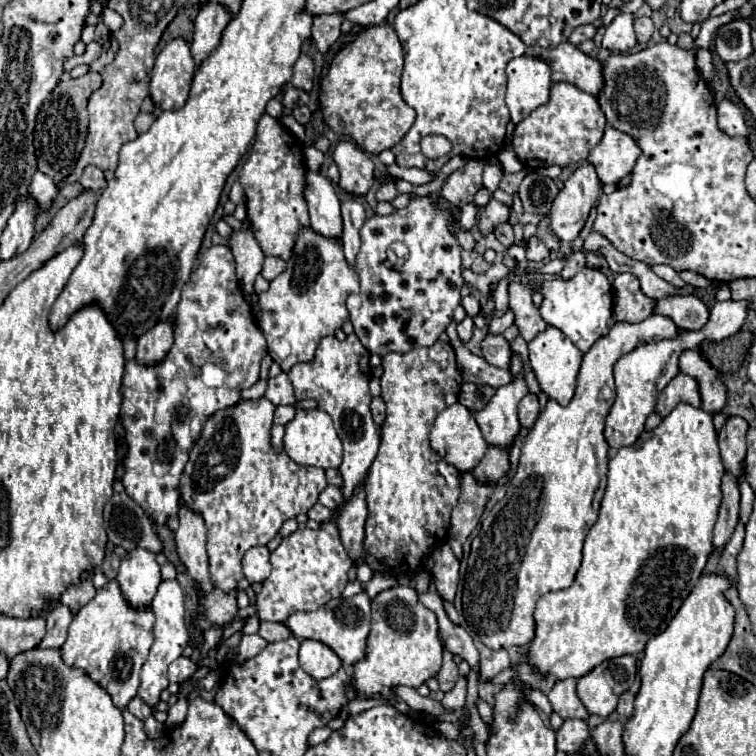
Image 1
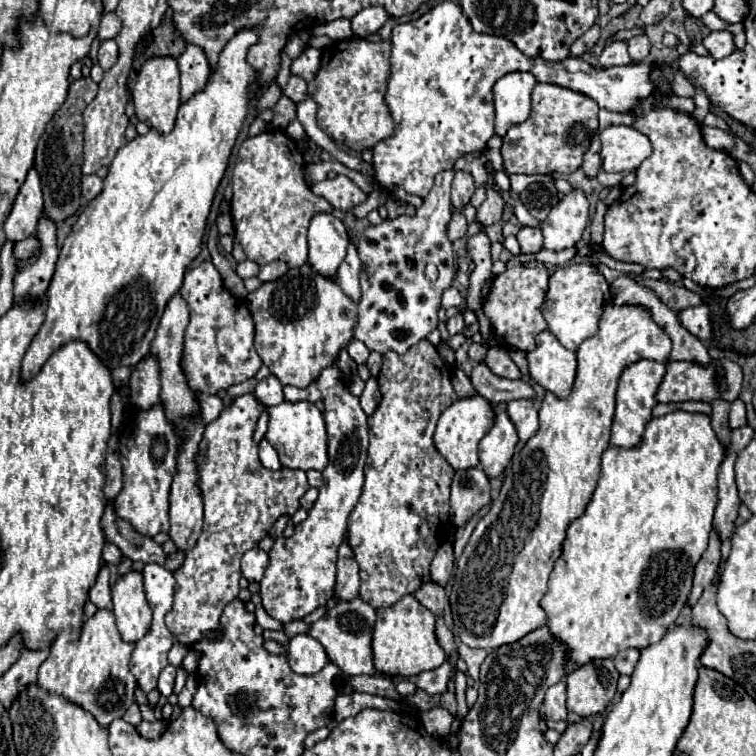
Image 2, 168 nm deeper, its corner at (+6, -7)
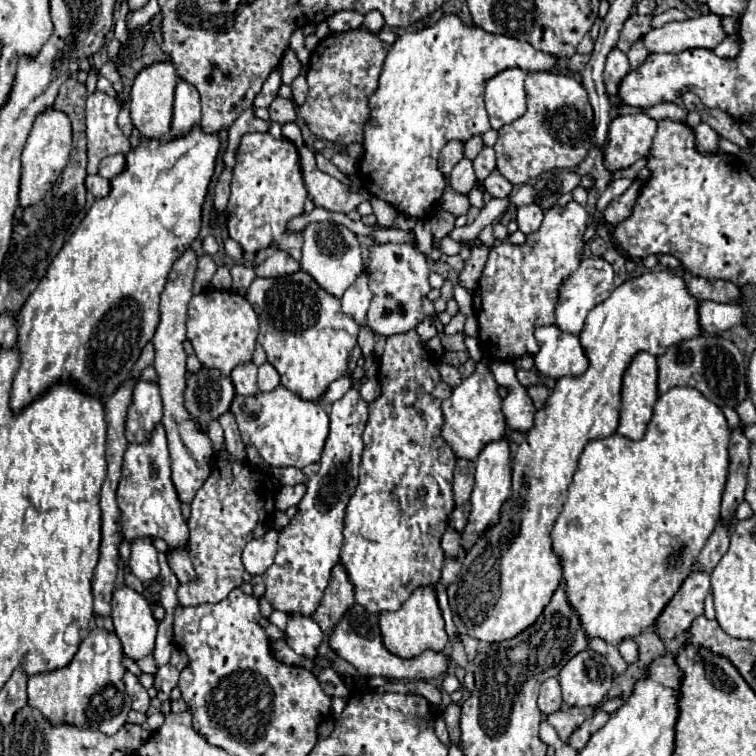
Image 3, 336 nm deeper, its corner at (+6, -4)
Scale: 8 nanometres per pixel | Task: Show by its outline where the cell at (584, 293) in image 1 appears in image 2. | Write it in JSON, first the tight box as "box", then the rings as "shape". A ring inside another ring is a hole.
{"box":[543,263,611,351],"shape":[[[573,263],[559,267],[549,279],[547,299],[543,303],[543,317],[549,325],[549,331],[561,341],[563,347],[577,351],[577,347],[591,335],[597,333],[597,323],[605,305],[611,301],[609,283],[595,265]]]}

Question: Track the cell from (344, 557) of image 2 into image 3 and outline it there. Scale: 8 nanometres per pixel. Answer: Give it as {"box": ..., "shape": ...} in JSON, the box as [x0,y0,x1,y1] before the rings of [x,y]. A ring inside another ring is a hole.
{"box":[313,562,355,634],"shape":[[[339,562],[331,572],[329,586],[325,590],[323,602],[313,614],[313,620],[321,626],[325,634],[329,634],[329,628],[333,628],[333,624],[337,624],[337,620],[343,616],[343,612],[353,604],[355,604],[355,588],[345,566]]]}

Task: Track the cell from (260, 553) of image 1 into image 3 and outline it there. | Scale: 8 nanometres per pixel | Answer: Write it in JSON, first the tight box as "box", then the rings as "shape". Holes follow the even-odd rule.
{"box":[243,530,277,574],"shape":[[[269,530],[263,538],[251,540],[243,550],[243,566],[249,574],[265,574],[277,552],[277,530]]]}

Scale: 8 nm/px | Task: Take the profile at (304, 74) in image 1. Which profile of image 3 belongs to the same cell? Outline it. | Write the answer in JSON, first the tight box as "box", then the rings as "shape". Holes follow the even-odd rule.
{"box":[291,76,307,106],"shape":[[[297,76],[293,80],[293,84],[291,84],[291,90],[293,90],[295,104],[301,106],[305,102],[305,98],[307,98],[307,80],[305,80],[305,76]]]}

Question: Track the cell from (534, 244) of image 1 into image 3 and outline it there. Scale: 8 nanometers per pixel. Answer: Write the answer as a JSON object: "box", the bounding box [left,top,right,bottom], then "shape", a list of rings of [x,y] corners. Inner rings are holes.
{"box":[517,204,543,234],"shape":[[[535,204],[517,208],[517,224],[519,224],[519,230],[523,234],[537,232],[539,226],[541,226],[541,222],[543,222],[543,210],[537,208]]]}

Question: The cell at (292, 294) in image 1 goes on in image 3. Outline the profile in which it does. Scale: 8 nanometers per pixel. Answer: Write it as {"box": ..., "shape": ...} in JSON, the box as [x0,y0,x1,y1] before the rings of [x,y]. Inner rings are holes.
{"box":[245,272,359,400],"shape":[[[307,272],[281,278],[255,278],[245,298],[259,316],[259,338],[267,362],[279,372],[281,384],[303,400],[319,400],[325,388],[345,376],[347,358],[357,344],[359,324],[343,314],[341,302],[323,290]]]}

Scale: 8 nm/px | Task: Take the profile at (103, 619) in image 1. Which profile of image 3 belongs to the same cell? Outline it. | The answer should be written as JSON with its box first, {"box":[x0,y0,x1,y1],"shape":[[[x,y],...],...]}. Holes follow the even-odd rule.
{"box":[27,628,131,736],"shape":[[[93,628],[89,632],[89,636],[79,644],[79,652],[75,654],[75,658],[61,670],[57,668],[53,672],[29,676],[27,694],[29,694],[29,704],[41,710],[43,716],[49,718],[53,724],[65,722],[83,728],[97,728],[103,734],[111,736],[125,726],[127,714],[131,710],[131,698],[125,692],[125,684],[123,684],[125,654],[119,636],[115,632],[103,630],[107,638],[107,650],[99,654],[93,648],[97,632],[101,630]]]}

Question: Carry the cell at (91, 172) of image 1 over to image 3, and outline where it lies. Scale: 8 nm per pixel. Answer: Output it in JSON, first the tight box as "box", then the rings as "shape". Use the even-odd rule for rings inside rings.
{"box":[85,174,109,198],"shape":[[[99,174],[87,176],[85,186],[87,186],[87,192],[91,192],[95,198],[103,198],[103,196],[109,194],[109,180],[101,178]]]}

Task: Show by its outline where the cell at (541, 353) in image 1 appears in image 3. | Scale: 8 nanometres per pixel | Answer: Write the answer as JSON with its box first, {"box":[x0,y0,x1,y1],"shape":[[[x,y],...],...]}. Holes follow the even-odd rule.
{"box":[535,326,589,378],"shape":[[[543,326],[535,330],[539,342],[539,352],[535,358],[535,368],[547,378],[577,378],[585,374],[589,362],[579,344],[579,338],[561,332],[557,326]]]}

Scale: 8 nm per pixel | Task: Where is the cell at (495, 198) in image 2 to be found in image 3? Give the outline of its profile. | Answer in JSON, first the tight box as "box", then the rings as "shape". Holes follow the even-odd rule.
{"box":[483,170,513,198],"shape":[[[493,170],[485,180],[483,188],[493,196],[493,198],[507,198],[513,190],[513,184],[509,184],[497,170]]]}

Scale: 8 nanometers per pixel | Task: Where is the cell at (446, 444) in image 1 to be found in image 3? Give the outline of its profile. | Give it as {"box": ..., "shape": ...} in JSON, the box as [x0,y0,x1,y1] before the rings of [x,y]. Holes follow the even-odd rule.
{"box":[441,362,507,460],"shape":[[[479,362],[477,372],[465,378],[453,390],[453,394],[443,402],[443,418],[445,424],[441,436],[451,446],[455,456],[463,460],[475,460],[485,444],[499,440],[501,436],[507,434],[505,416],[501,412],[501,398],[497,394],[497,382],[493,380],[489,366]]]}

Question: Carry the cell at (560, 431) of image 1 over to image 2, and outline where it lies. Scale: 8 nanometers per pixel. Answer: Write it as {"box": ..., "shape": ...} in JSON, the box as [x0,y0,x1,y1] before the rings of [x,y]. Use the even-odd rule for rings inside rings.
{"box":[449,305,671,651],"shape":[[[607,305],[601,319],[599,319],[599,331],[585,339],[581,343],[581,347],[577,349],[577,377],[575,377],[575,385],[571,389],[571,393],[565,397],[565,399],[559,399],[555,397],[551,391],[545,395],[545,401],[541,403],[541,409],[539,409],[539,431],[525,443],[525,447],[521,449],[521,463],[515,463],[513,465],[513,491],[507,491],[507,493],[499,493],[499,497],[491,503],[491,509],[489,513],[477,523],[467,547],[463,549],[463,555],[459,557],[457,561],[457,573],[455,573],[455,581],[453,581],[453,589],[451,589],[451,595],[449,595],[449,603],[451,603],[451,615],[453,615],[453,627],[455,627],[455,633],[459,635],[459,639],[469,645],[469,647],[481,647],[485,651],[491,651],[491,649],[497,649],[501,645],[507,645],[507,643],[515,643],[519,641],[521,637],[525,637],[527,633],[535,631],[537,627],[545,625],[547,621],[547,615],[543,611],[543,607],[539,605],[539,601],[543,599],[543,595],[547,593],[547,579],[549,579],[549,573],[553,569],[553,563],[555,559],[559,557],[561,553],[561,543],[565,539],[565,529],[567,525],[579,517],[583,511],[585,511],[585,505],[589,503],[591,495],[593,495],[593,489],[597,485],[597,477],[599,477],[599,465],[601,465],[601,453],[609,447],[609,437],[611,437],[611,423],[613,423],[613,413],[615,413],[615,393],[617,393],[617,381],[619,381],[619,375],[623,373],[623,369],[639,359],[653,359],[653,361],[661,361],[665,363],[669,359],[669,353],[671,353],[671,339],[669,335],[651,319],[651,311],[641,307],[641,305]]]}

